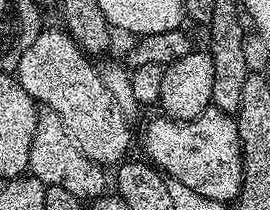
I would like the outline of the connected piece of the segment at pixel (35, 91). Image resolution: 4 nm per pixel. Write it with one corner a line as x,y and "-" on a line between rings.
44,28
37,39
25,47
19,60
17,79
36,103
57,111
61,123
65,123
65,131
69,131
73,143
81,147
85,156
98,165
115,167
128,156
132,126
108,88
101,83
99,70
93,63
91,66
91,61
66,29

